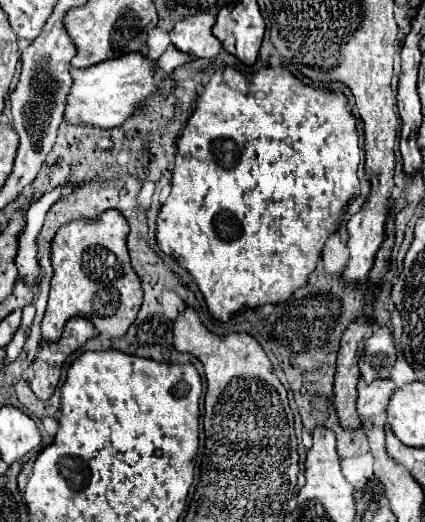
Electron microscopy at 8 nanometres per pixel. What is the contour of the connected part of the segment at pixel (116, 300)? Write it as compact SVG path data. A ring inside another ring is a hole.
M109 209L109 211L101 213L97 219L73 221L69 225L63 225L57 231L57 235L51 243L51 261L53 261L55 275L51 279L49 305L47 305L43 323L41 323L43 337L47 341L57 341L61 337L63 325L71 317L91 319L91 323L95 325L95 329L101 335L123 337L127 333L129 325L135 321L135 317L139 313L139 303L143 301L143 291L141 291L141 285L139 285L139 277L131 269L131 263L129 263L129 253L127 253L127 245L125 245L127 233L129 233L129 225L127 225L125 217L121 217L121 213L117 213L115 209Z

